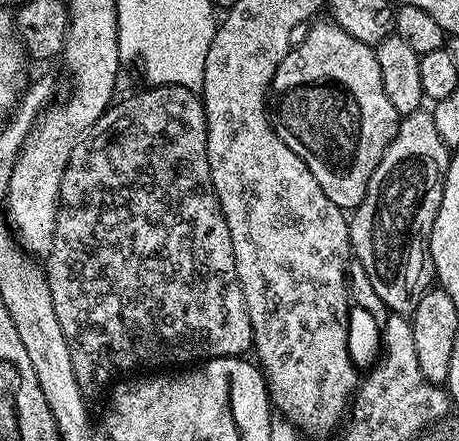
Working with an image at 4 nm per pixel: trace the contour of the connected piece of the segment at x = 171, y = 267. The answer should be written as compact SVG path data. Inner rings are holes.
M176 83L151 85L146 89L148 91L143 91L140 95L131 95L123 100L120 98L108 107L106 113L87 130L81 142L73 149L69 165L65 169L65 177L61 181L61 210L55 219L55 240L51 252L45 256L45 274L53 297L55 316L57 321L61 321L61 329L69 345L69 357L73 361L77 385L87 393L99 391L102 387L110 388L122 376L119 375L122 371L135 373L138 372L135 371L138 367L163 369L166 368L163 367L166 363L195 365L208 359L234 359L246 356L253 347L249 309L245 305L245 293L237 277L233 241L229 237L225 213L221 213L219 208L219 198L215 196L209 169L207 115L203 112L203 100L192 88Z

